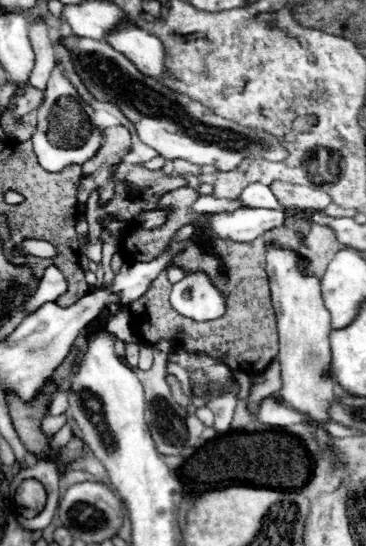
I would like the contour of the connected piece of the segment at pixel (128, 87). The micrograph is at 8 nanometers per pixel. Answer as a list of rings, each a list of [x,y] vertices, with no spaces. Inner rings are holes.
[[[68,38],[72,60],[86,88],[106,102],[116,102],[120,110],[136,126],[140,140],[168,160],[184,158],[192,164],[212,164],[222,172],[236,170],[246,158],[264,158],[270,162],[282,162],[288,158],[288,150],[280,140],[266,130],[244,128],[232,120],[220,118],[200,102],[180,94],[158,80],[144,76],[124,54],[114,50],[106,40]]]

